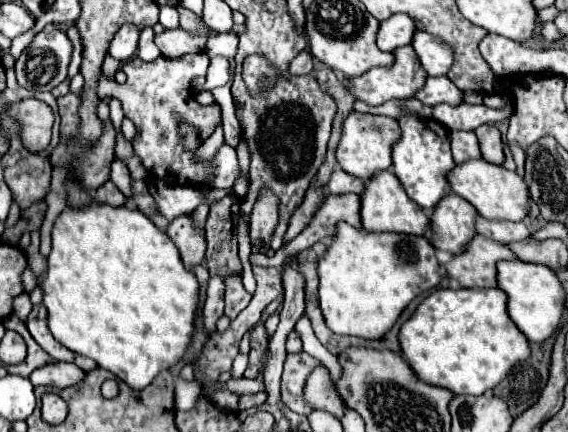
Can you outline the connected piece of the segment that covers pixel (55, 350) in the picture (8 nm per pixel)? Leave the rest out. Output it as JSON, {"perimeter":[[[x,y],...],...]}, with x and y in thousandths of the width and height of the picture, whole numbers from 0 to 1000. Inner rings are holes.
{"perimeter":[[[76,701],[69,706],[58,706],[48,743],[44,743],[51,771],[58,775],[58,785],[97,831],[97,836],[121,836],[121,840],[132,840],[139,845],[150,863],[157,863],[160,854],[171,850],[171,840],[164,831],[153,831],[153,826],[143,826],[129,813],[121,813],[118,803],[111,803],[93,775],[90,766],[83,762],[83,715]]]}

